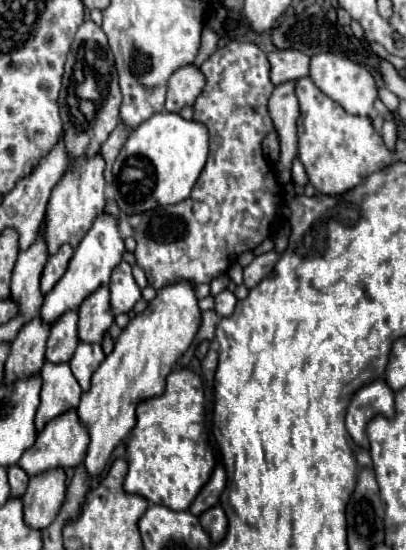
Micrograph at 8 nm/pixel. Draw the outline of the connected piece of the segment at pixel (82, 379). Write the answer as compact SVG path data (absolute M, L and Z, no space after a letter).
M81 341L77 345L77 351L75 351L73 359L69 361L69 365L71 365L71 371L73 371L73 375L79 381L83 391L89 389L91 375L101 365L103 359L105 359L105 353L103 353L99 343L83 343Z

